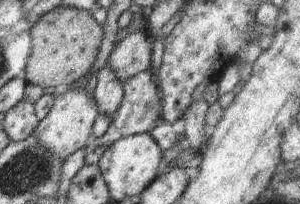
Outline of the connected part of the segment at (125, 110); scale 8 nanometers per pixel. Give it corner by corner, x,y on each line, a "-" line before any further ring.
152,70
142,72
122,85
124,97
117,112
112,115
112,125
105,135
97,139
92,138
85,148
85,164
97,164
100,161
101,155
119,139
143,134
152,131
161,120
162,105
160,103
159,88
157,80

